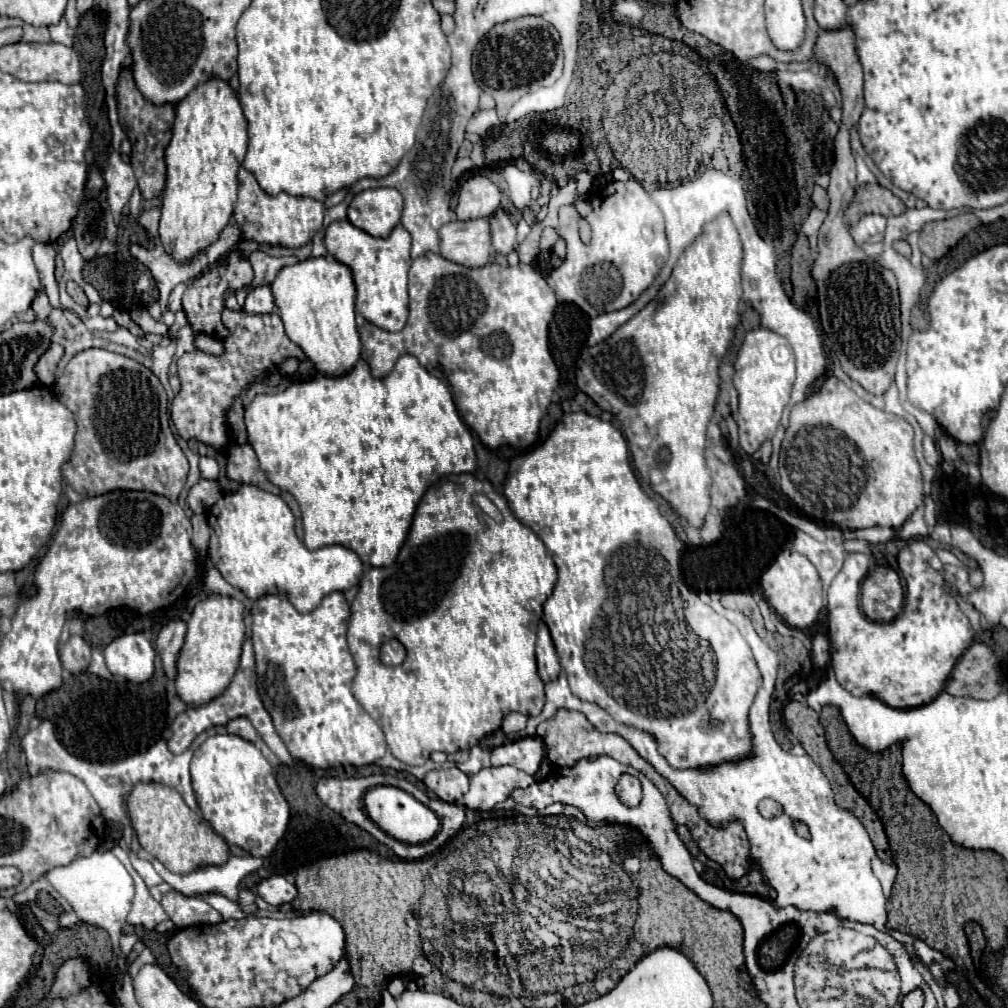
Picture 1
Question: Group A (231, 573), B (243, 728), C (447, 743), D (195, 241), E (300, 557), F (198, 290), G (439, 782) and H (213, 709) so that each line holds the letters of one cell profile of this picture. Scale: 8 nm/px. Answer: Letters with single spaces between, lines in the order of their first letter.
A E
B
C
D
F
G
H

